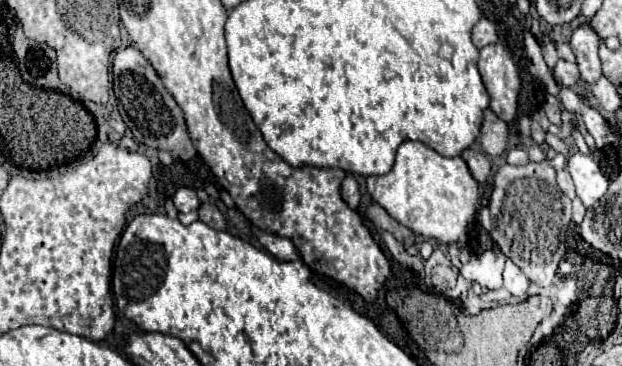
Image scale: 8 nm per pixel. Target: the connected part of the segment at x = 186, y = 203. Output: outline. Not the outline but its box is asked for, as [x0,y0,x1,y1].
[172,187,198,213]

